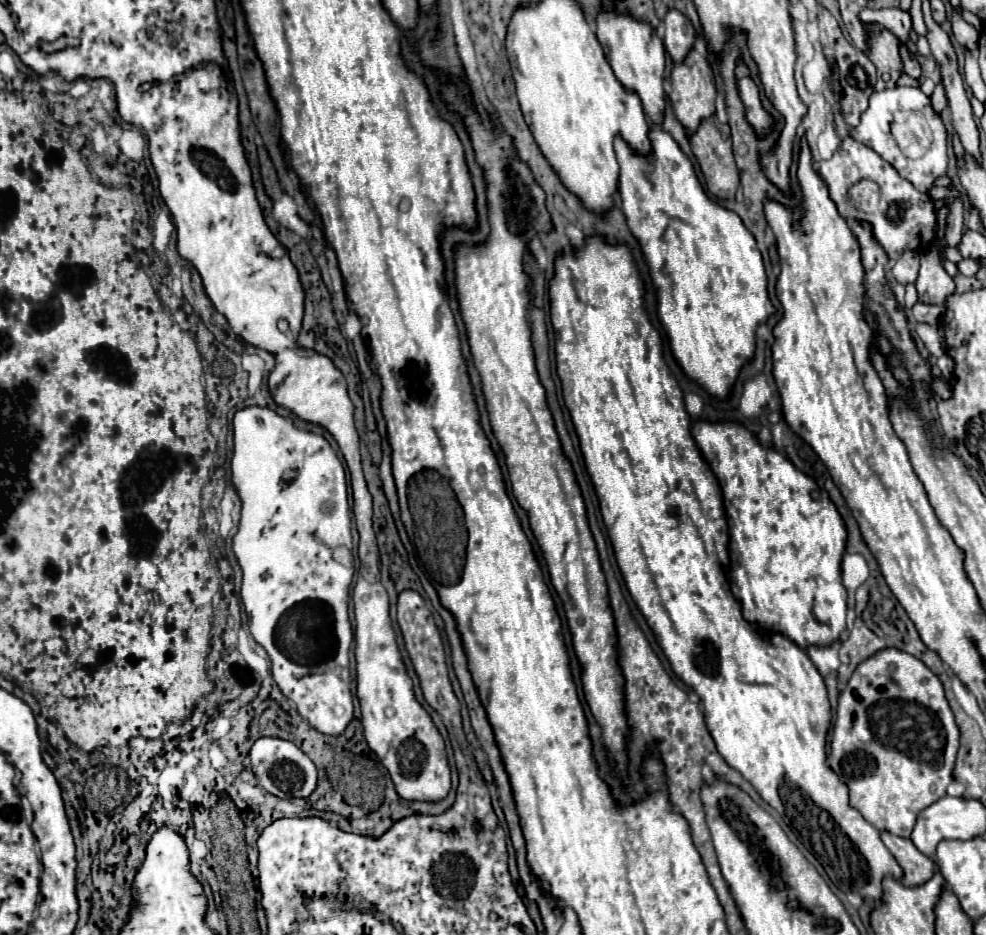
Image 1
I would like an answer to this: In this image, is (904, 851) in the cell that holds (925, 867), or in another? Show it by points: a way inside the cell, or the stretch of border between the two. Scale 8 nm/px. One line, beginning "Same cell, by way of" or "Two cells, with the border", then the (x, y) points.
Same cell, by way of (917, 857)

